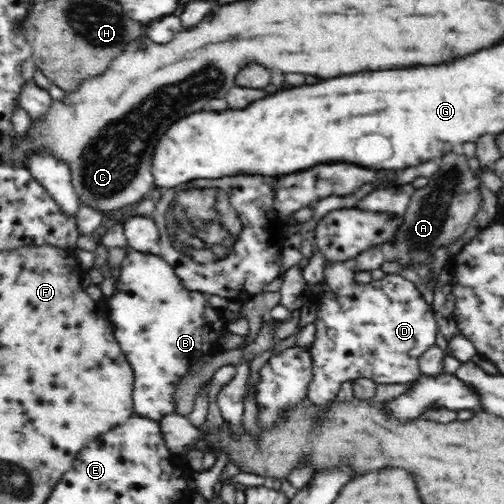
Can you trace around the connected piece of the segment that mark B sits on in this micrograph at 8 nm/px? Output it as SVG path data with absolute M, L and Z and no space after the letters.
M131 249L127 252L127 255L122 260L120 267L120 277L118 281L115 282L115 292L112 293L110 298L105 299L105 301L109 302L109 307L111 308L111 312L108 314L109 321L111 322L112 330L115 334L115 339L119 342L119 346L123 350L123 354L127 356L127 360L130 362L131 371L134 372L134 392L133 392L133 400L134 400L134 409L140 417L150 418L154 420L159 420L164 416L164 414L173 413L174 412L174 404L172 404L172 396L174 396L174 386L180 382L180 378L186 374L186 372L190 372L194 366L198 366L198 364L204 363L204 358L208 355L212 355L219 351L220 340L229 333L226 330L225 321L223 320L222 312L218 309L212 308L208 303L208 296L205 294L194 291L191 289L182 288L182 282L180 282L180 278L174 274L174 270L172 270L173 265L168 264L160 255L152 255L152 253L143 253L134 249Z

